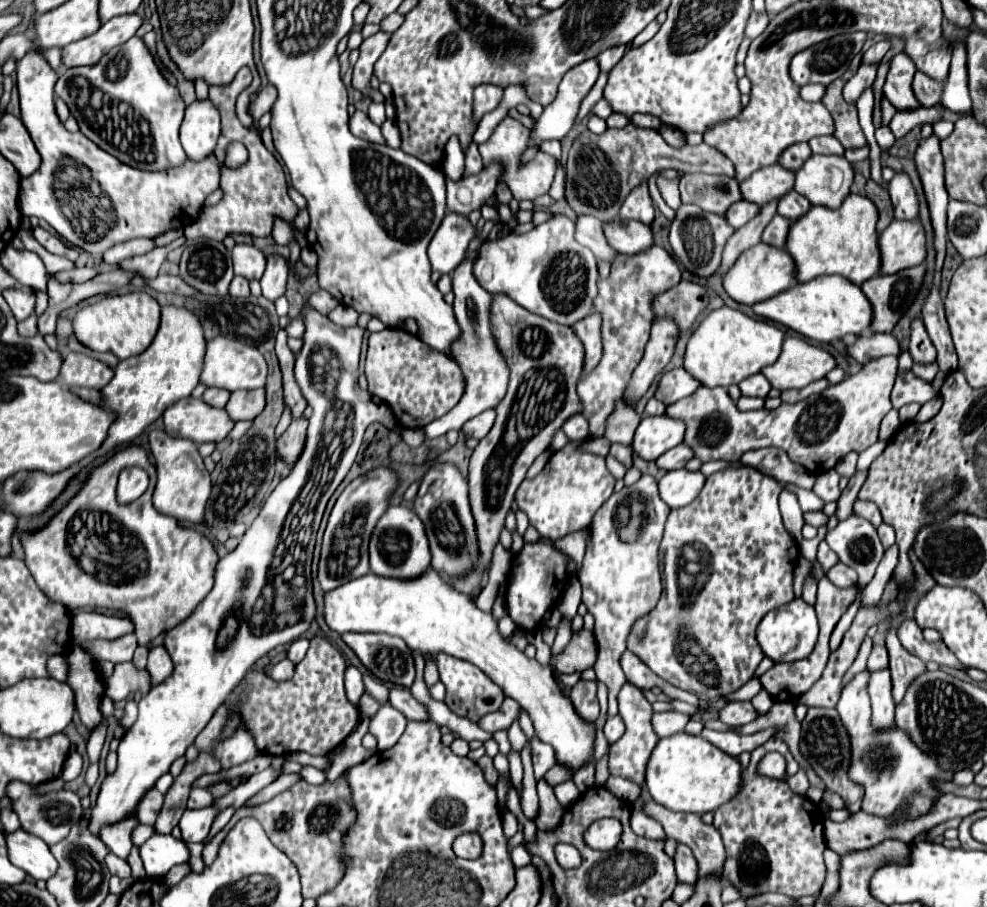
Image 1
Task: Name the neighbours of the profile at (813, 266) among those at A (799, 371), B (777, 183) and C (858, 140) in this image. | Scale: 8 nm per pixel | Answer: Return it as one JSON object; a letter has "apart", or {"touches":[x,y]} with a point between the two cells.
{"A":"apart","B":"apart","C":"apart"}

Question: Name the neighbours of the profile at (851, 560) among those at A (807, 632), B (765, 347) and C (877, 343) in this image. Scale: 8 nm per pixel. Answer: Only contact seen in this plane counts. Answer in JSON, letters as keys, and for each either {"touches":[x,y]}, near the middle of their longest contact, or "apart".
{"A":"apart","B":"apart","C":"apart"}

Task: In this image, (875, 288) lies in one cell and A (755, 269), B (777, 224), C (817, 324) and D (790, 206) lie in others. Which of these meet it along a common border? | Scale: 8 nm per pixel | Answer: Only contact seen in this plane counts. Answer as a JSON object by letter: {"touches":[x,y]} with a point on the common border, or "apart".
{"A":"apart","B":"apart","C":{"touches":[870,302]},"D":"apart"}

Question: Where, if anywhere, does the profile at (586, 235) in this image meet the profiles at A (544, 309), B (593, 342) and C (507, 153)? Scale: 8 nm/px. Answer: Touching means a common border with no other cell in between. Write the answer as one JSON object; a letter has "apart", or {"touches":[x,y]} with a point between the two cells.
{"A":{"touches":[581,243]},"B":"apart","C":"apart"}

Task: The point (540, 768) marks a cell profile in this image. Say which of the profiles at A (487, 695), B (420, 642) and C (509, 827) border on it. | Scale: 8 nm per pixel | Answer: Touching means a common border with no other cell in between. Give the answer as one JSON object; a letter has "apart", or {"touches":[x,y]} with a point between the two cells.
{"A":"apart","B":{"touches":[549,745]},"C":"apart"}

